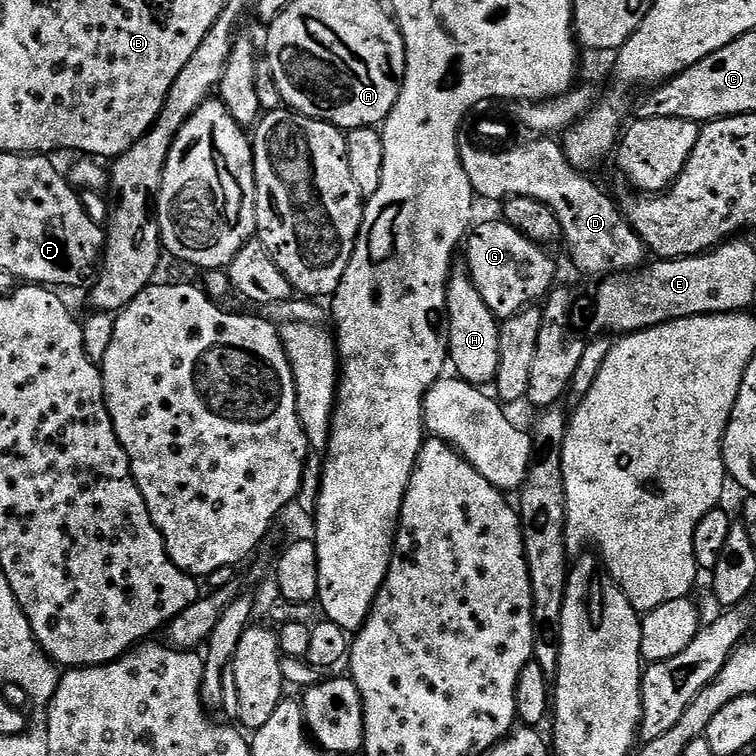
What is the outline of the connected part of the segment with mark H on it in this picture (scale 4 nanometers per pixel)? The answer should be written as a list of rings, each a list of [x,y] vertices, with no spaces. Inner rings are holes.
[[[467,274],[453,275],[448,282],[448,355],[450,357],[451,367],[456,367],[455,375],[462,380],[469,380],[470,383],[477,386],[488,386],[495,381],[496,375],[498,374],[498,350],[500,349],[500,324],[497,321],[495,314],[490,310],[490,306],[486,306],[486,302],[482,302],[482,294],[478,294],[478,290],[472,277]]]

